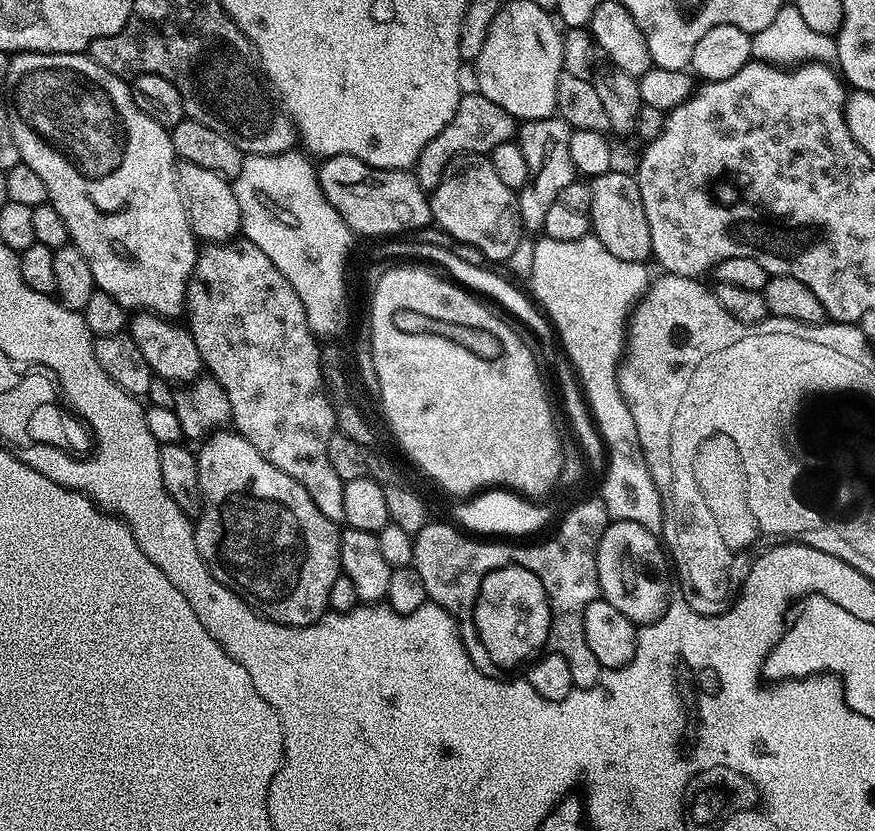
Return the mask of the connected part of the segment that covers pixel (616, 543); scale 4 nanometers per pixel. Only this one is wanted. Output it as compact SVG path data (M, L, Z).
M612 520L608 525L608 529L602 534L602 538L598 542L598 550L596 551L596 565L598 566L598 582L600 583L600 596L606 602L610 602L610 606L615 606L617 610L622 610L622 614L626 614L626 618L630 618L632 623L637 626L645 624L653 624L658 618L662 618L662 614L668 608L668 602L673 595L672 584L668 581L668 564L670 568L670 560L664 557L664 552L660 549L657 533L646 530L646 526L638 526L638 522L626 522L625 520Z

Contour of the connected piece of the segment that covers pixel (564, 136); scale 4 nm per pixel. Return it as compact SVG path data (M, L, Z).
M553 114L537 120L525 120L518 128L518 143L522 154L526 154L526 166L530 166L529 182L520 189L520 219L523 227L539 233L544 227L550 206L558 203L562 189L577 179L574 162L570 162L570 134L574 129L558 115Z

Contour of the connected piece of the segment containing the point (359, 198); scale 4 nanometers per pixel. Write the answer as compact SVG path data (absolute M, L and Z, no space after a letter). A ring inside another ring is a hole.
M330 156L319 165L322 194L357 237L392 238L433 223L429 193L403 168L375 168L357 156Z

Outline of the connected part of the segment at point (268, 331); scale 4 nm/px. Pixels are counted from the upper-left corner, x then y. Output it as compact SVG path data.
M233 238L225 243L209 243L207 246L201 247L196 257L196 265L192 267L192 274L188 277L186 304L232 304L232 360L244 360L244 364L280 364L280 428L329 428L332 432L337 431L336 410L329 403L322 371L322 355L320 356L320 348L316 345L318 337L310 330L310 326L306 322L306 310L302 306L294 286L290 286L290 282L286 282L282 270L278 270L278 266L274 266L274 262L270 262L270 258L266 258L266 254L262 254L262 250L258 250L258 246L254 246L243 238Z

